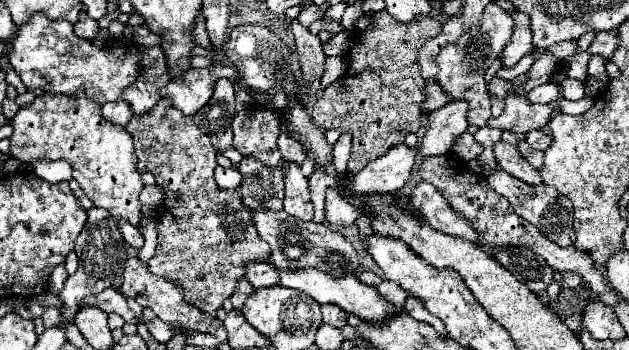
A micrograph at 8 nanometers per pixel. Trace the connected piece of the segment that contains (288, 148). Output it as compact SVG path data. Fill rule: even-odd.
M282 128L280 136L278 136L278 148L280 148L284 160L288 160L288 162L302 164L306 158L306 150L302 148L302 144L298 144L298 140L292 140L292 136L286 132L286 128Z

